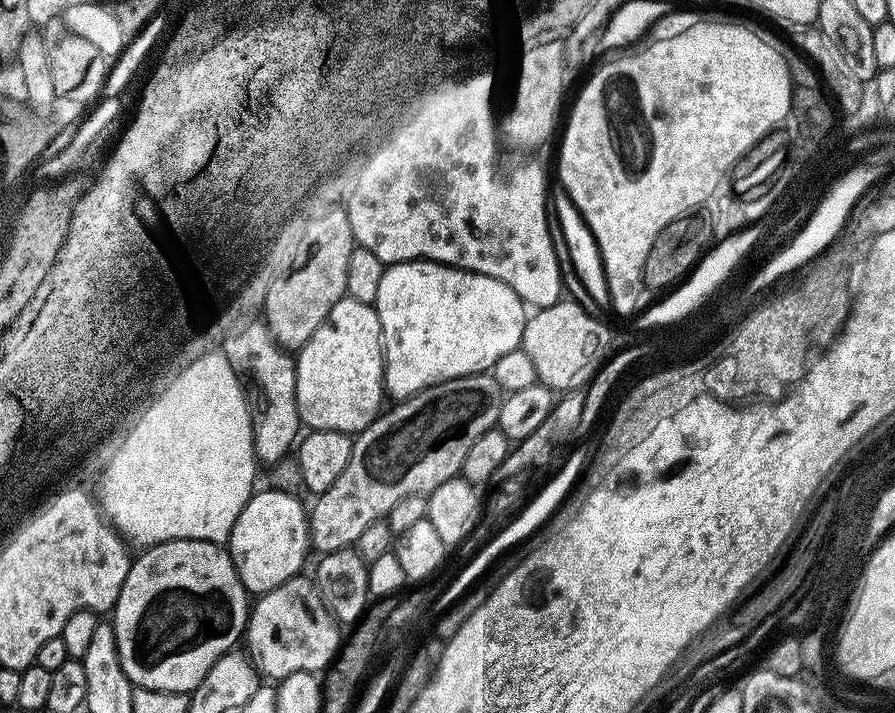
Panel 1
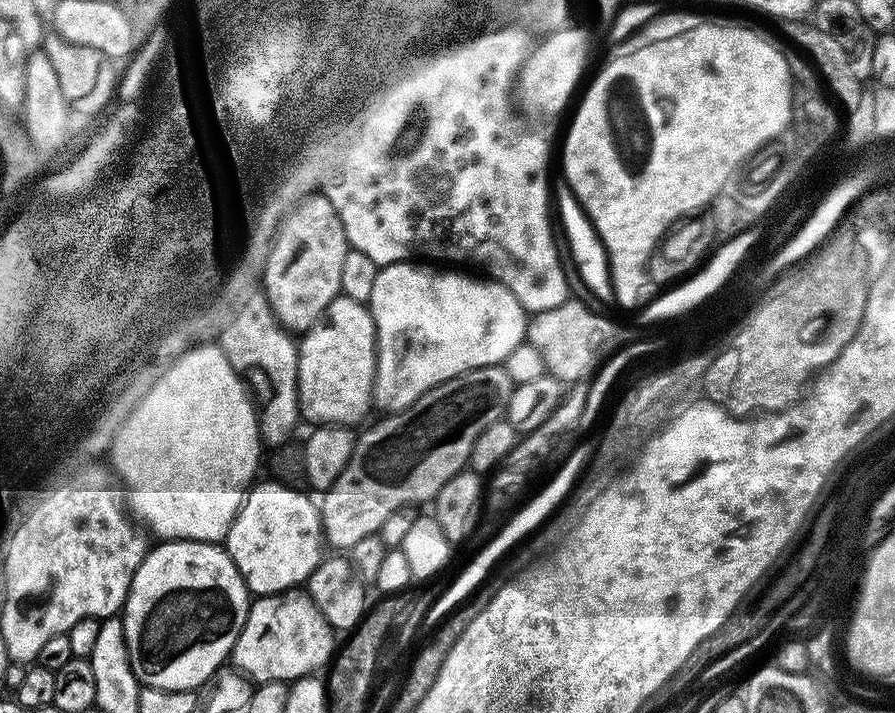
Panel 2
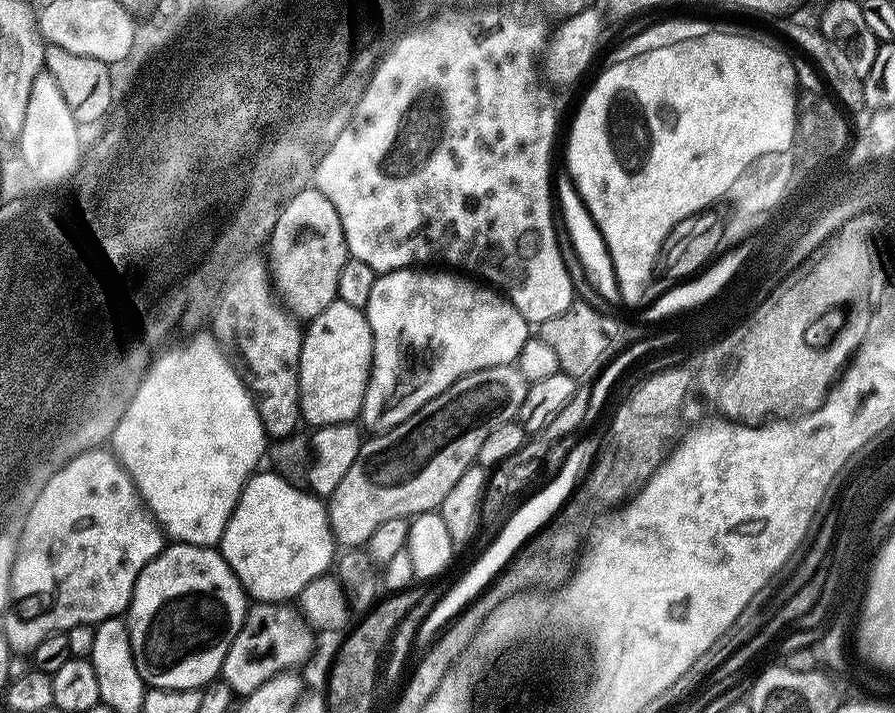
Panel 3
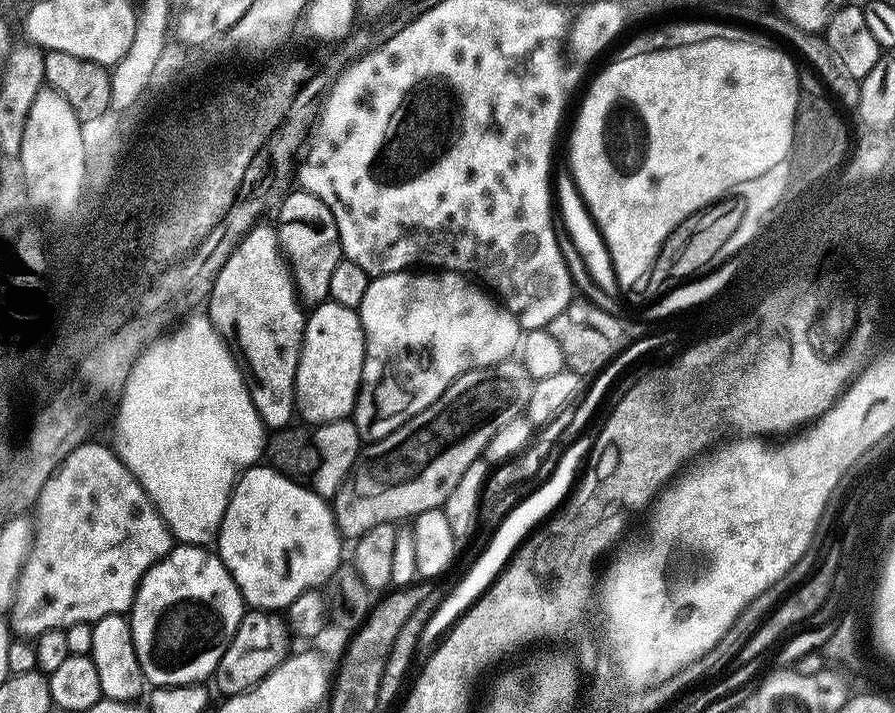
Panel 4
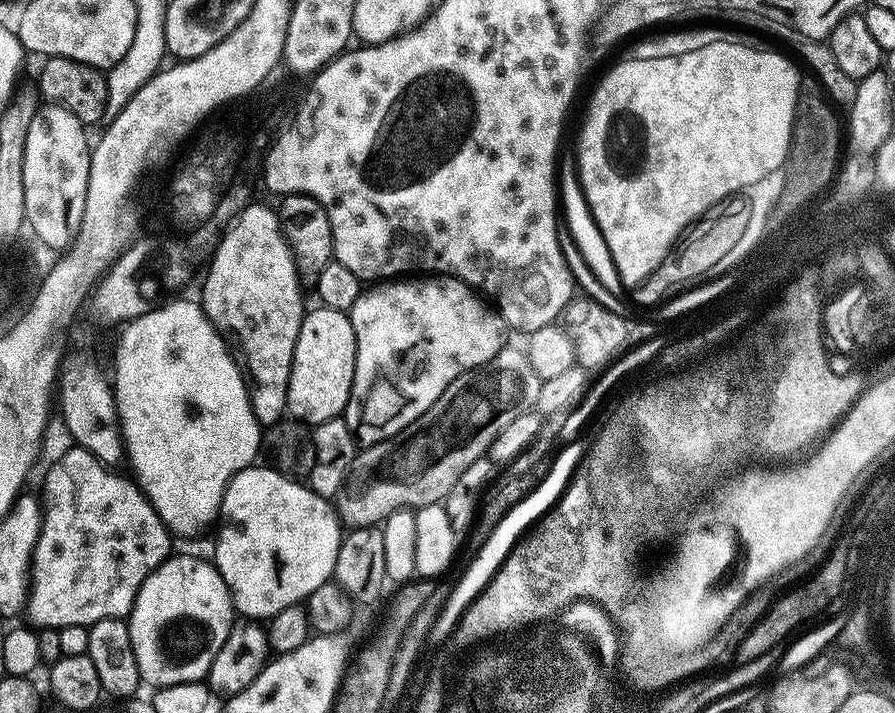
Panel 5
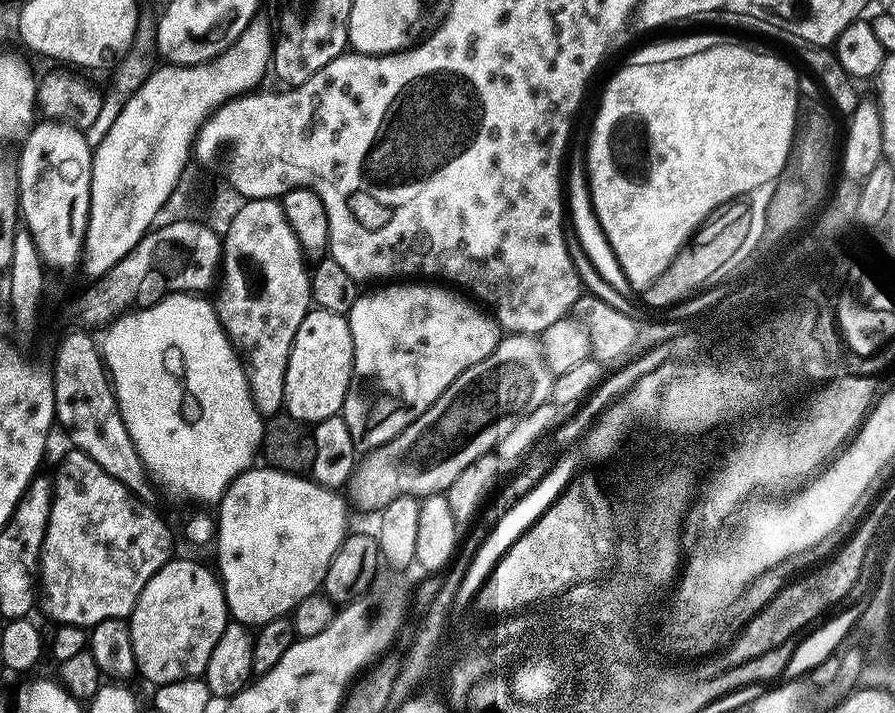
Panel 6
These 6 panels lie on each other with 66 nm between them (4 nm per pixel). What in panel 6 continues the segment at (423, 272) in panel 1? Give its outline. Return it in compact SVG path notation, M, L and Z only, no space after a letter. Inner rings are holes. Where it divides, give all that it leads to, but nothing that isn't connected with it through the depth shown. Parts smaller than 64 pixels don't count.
M388 282L373 288L376 289L365 296L364 293L357 295L354 306L346 313L354 342L352 371L357 381L364 380L364 388L372 399L364 429L358 432L358 444L364 450L382 446L406 430L406 426L418 419L442 394L442 390L462 374L462 370L474 366L474 362L482 362L482 358L491 354L502 339L502 329L495 319L484 317L471 299L463 300L459 291L449 290L439 283Z

